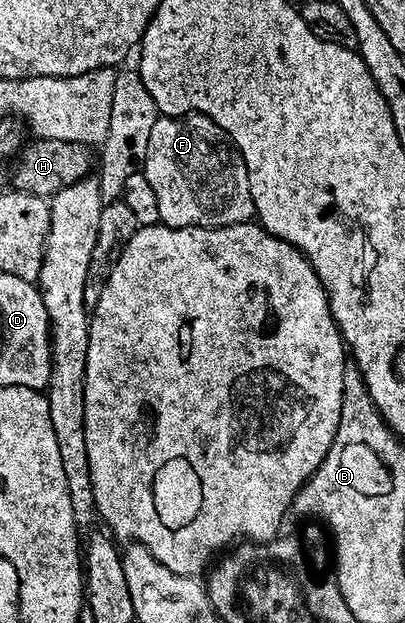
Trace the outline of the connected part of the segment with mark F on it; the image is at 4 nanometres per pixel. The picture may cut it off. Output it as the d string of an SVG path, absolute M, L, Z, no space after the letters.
M192 113L182 117L159 117L150 130L142 173L157 196L159 223L164 227L228 227L255 219L245 161L227 134L206 115Z

